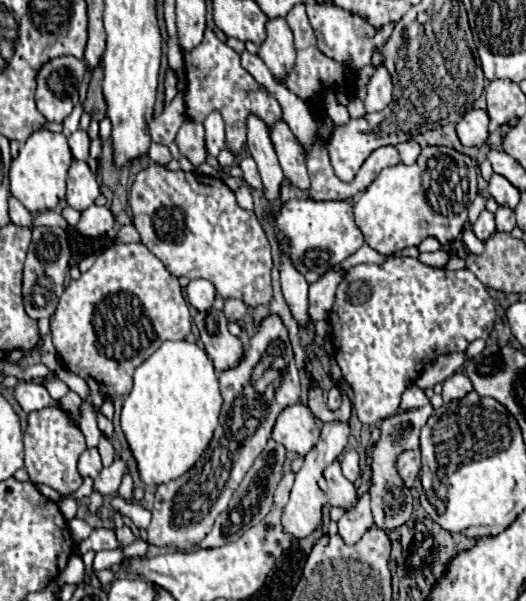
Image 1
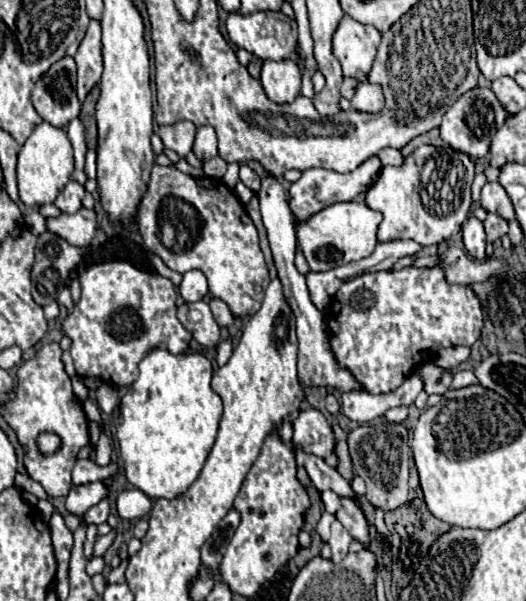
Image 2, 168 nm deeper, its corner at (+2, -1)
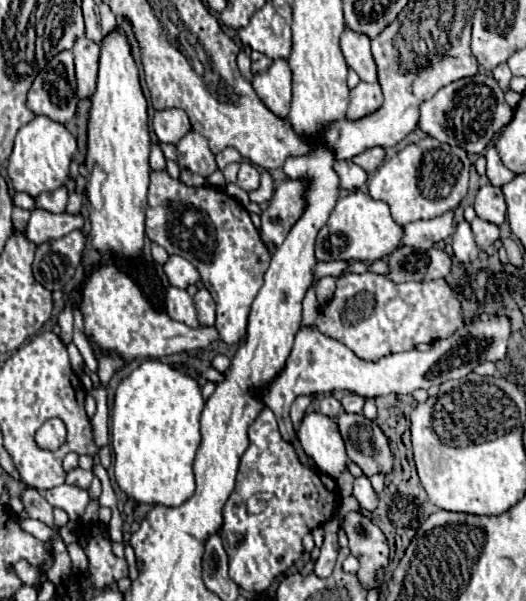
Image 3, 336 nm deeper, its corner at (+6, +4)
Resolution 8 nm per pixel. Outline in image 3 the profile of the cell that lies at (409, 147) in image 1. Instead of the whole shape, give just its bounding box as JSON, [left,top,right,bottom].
[351,146,385,174]

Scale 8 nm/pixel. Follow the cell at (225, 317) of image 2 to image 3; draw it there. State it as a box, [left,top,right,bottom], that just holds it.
[193,288,215,326]

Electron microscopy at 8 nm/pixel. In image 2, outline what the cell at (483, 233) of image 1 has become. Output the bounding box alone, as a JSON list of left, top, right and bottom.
[463,215,487,259]

